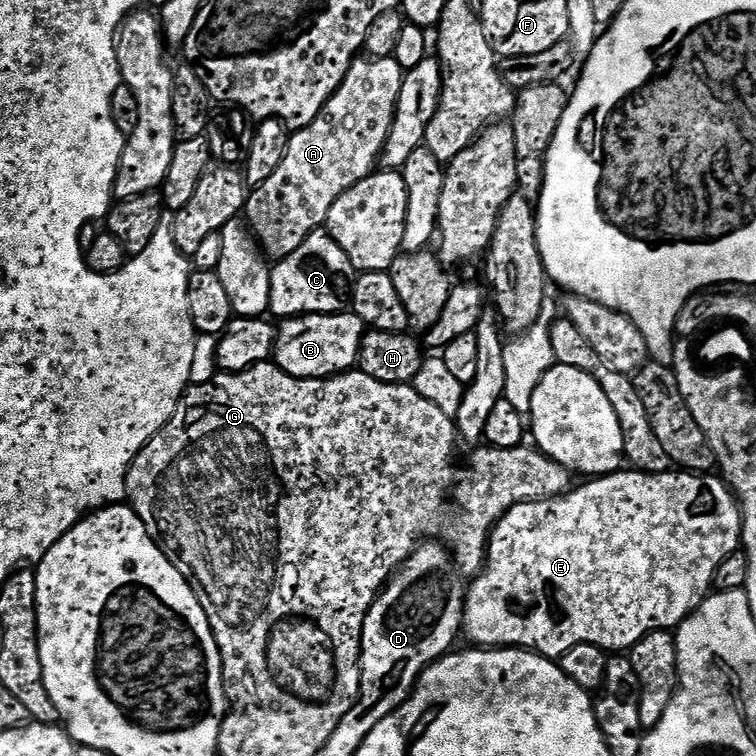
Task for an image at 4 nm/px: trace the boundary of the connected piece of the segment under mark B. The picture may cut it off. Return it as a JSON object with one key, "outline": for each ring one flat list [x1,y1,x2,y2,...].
{"outline":[[351,310,312,312,308,316,289,316,276,333,274,362,286,374,303,380,327,380,357,367,366,326]]}

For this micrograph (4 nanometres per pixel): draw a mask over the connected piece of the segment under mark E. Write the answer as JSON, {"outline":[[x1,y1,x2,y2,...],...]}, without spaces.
{"outline":[[617,470,610,472,606,476,597,476,584,482,580,489,569,490,563,496,551,496,548,500,527,500,525,504,514,506,501,520,492,527,492,536,488,539,488,554,484,562,484,568,480,571,480,575,475,577,467,585,466,595,464,598,464,627,463,635,469,636,471,643,476,646,486,648,526,648,535,650,542,656,549,658,559,658,562,654,566,654,566,650,570,650,575,644,593,644,605,650,631,650,639,640,646,634,658,632,661,630,675,630,679,628,681,622,687,619,696,608,699,607,705,599,707,599,714,588,716,579,716,571,718,566,722,566,722,562,726,562,726,558,730,554,734,554,741,547,740,542,740,505,735,496,732,494,732,489,724,483,723,479,716,474,697,475,697,473,687,470,673,470,663,472,662,474,650,474,649,472,638,472,635,470]]}

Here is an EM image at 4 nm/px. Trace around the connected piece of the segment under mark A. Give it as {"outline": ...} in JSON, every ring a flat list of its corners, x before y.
{"outline":[[387,55,368,58,372,60,357,58,350,66,342,86,338,86,326,106,322,106,318,118,314,118,310,126,297,128,289,135,286,158,282,158,278,170,274,170,274,174,270,174,264,184,257,184,249,191,246,223,259,240,265,257,277,261,294,254,294,250,298,250,298,246,302,246,302,242,306,242,312,232,325,227,330,208,339,196,377,171,390,126,396,117,398,94,402,90,405,73,396,59,387,56,387,60,384,56]]}

